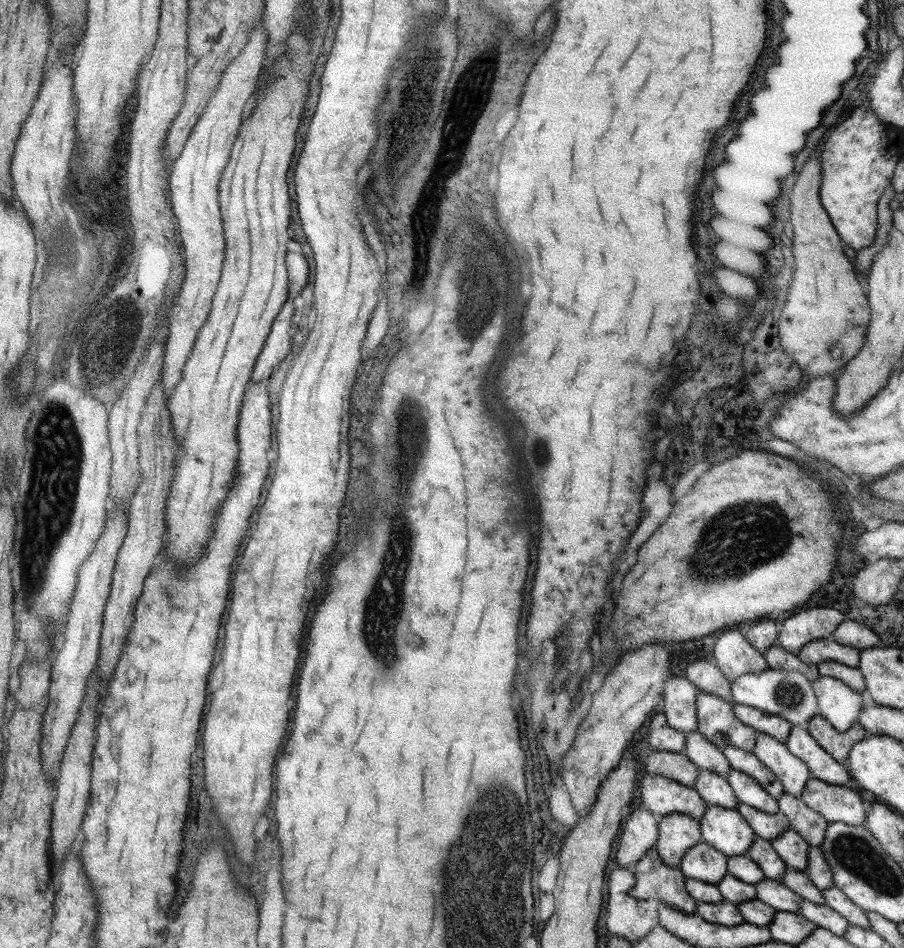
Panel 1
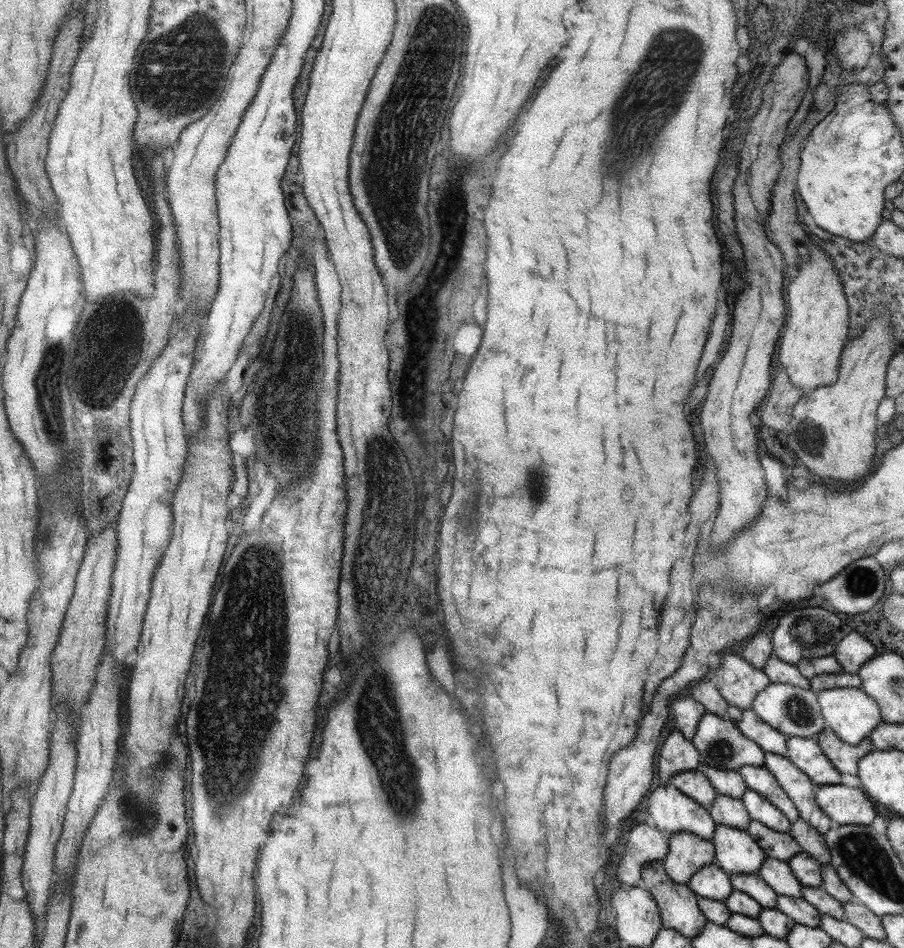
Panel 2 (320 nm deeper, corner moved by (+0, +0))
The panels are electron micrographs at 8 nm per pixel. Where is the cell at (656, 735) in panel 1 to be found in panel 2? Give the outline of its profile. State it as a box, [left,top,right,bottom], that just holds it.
[657,730,701,786]

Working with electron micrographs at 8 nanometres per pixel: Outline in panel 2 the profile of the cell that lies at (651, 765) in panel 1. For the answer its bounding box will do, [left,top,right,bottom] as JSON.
[669,770,716,810]

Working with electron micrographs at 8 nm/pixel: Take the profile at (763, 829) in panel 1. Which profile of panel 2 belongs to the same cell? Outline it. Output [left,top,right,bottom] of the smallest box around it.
[746,820,802,863]

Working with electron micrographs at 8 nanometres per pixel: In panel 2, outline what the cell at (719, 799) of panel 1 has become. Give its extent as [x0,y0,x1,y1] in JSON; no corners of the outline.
[708,794,750,830]

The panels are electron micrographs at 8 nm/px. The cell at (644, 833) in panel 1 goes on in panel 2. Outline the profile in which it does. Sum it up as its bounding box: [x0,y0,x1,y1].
[617,822,668,886]

